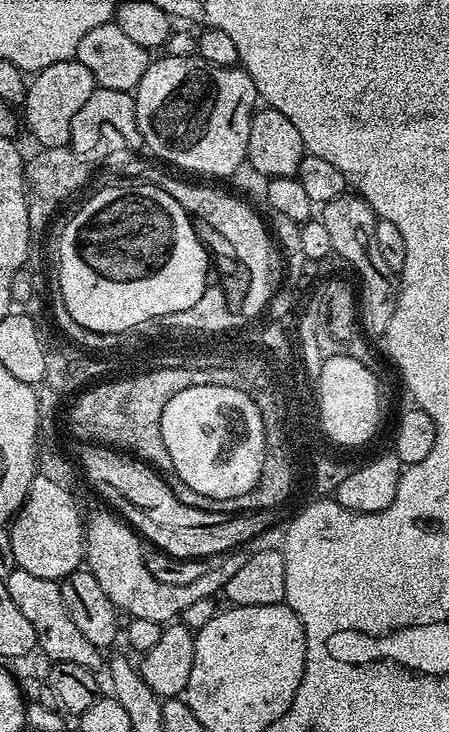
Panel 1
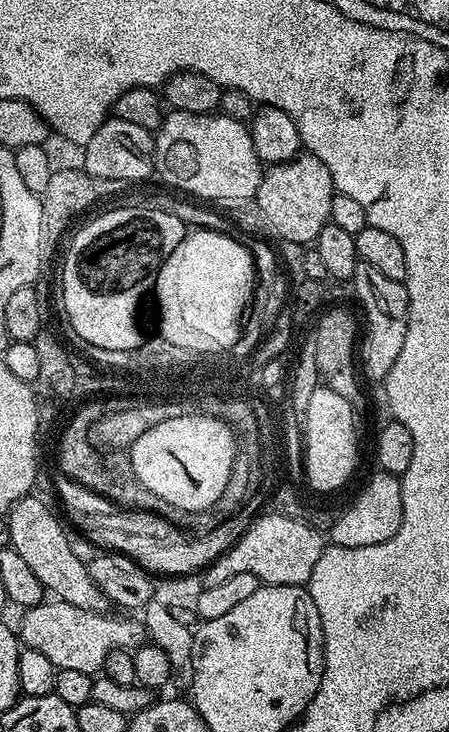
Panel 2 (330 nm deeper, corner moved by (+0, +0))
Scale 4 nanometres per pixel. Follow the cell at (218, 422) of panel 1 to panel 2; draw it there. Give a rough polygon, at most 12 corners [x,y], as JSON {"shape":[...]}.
{"shape":[[218,417],[158,422],[136,477],[183,514],[224,496],[238,449]]}

